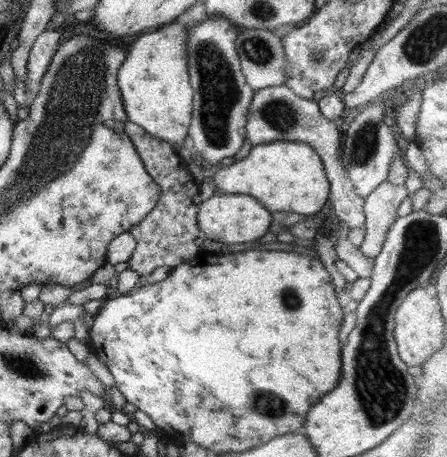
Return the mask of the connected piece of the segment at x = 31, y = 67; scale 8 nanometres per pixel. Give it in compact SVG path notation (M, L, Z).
M61 31L44 32L34 41L27 62L28 78L42 81L53 54L58 50Z

